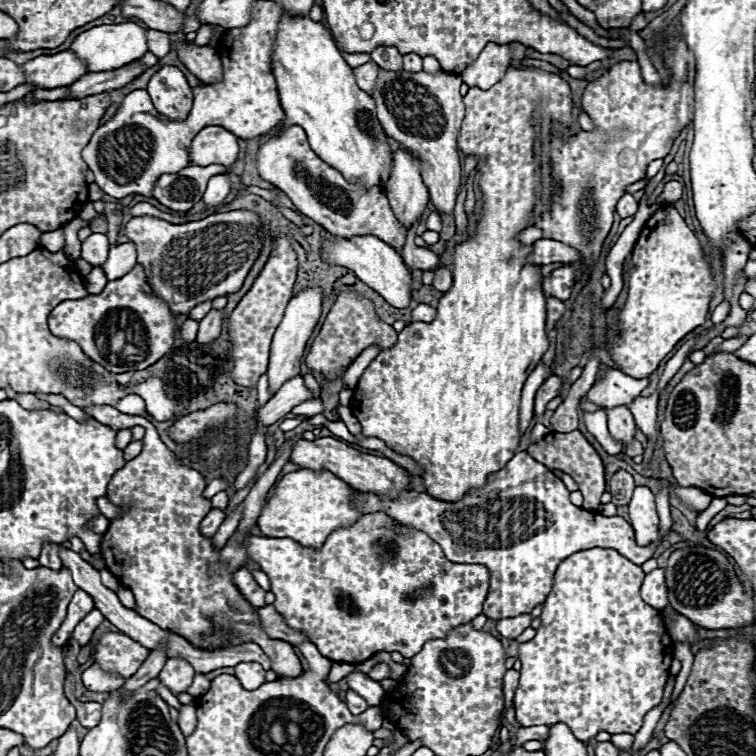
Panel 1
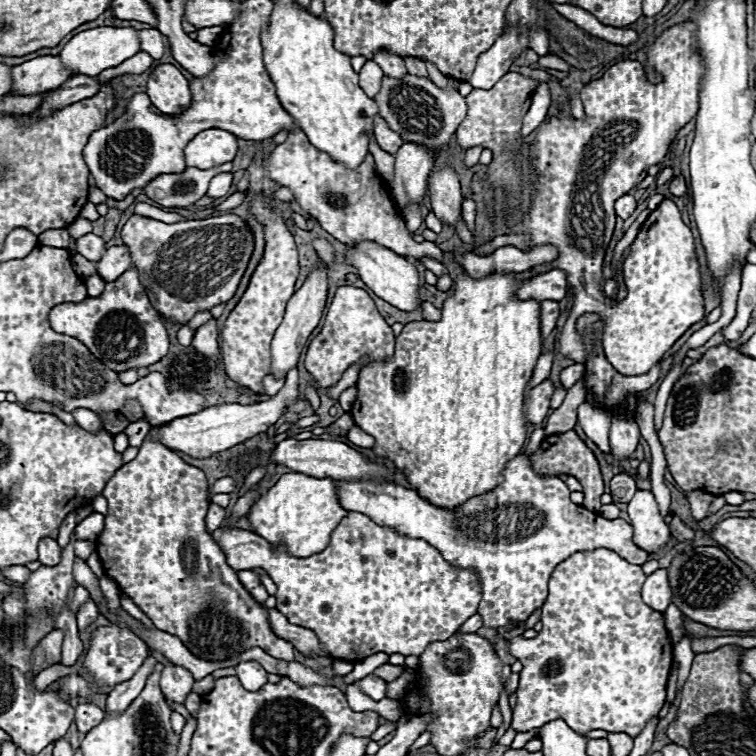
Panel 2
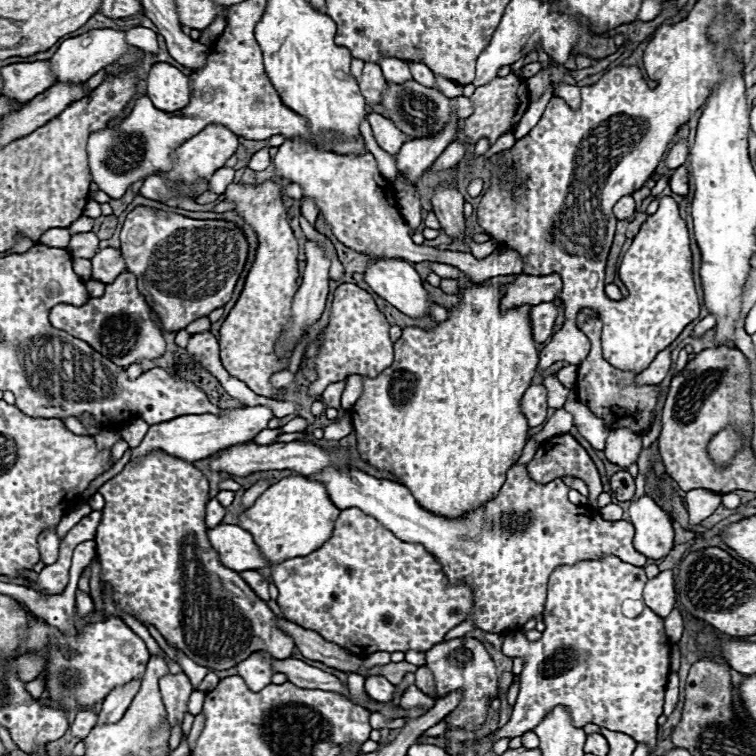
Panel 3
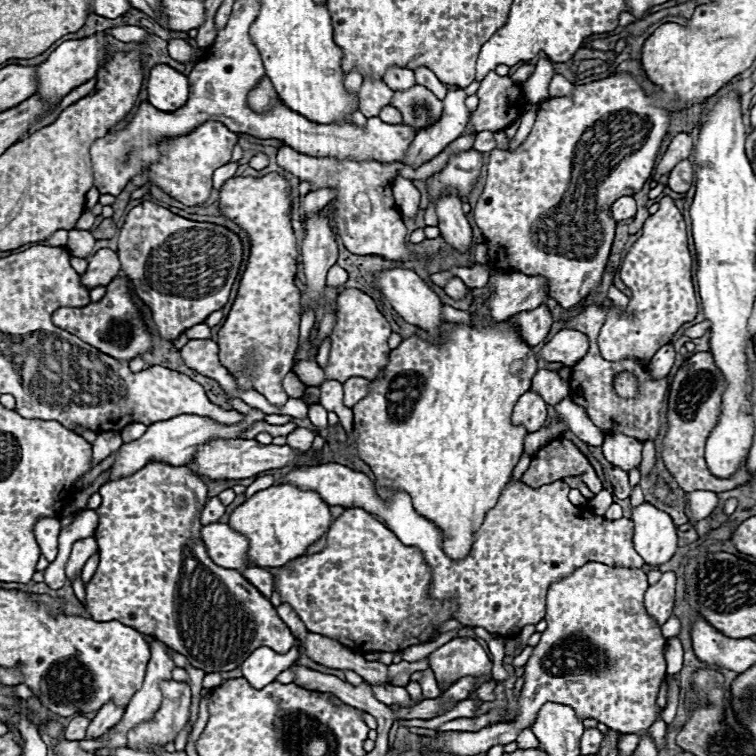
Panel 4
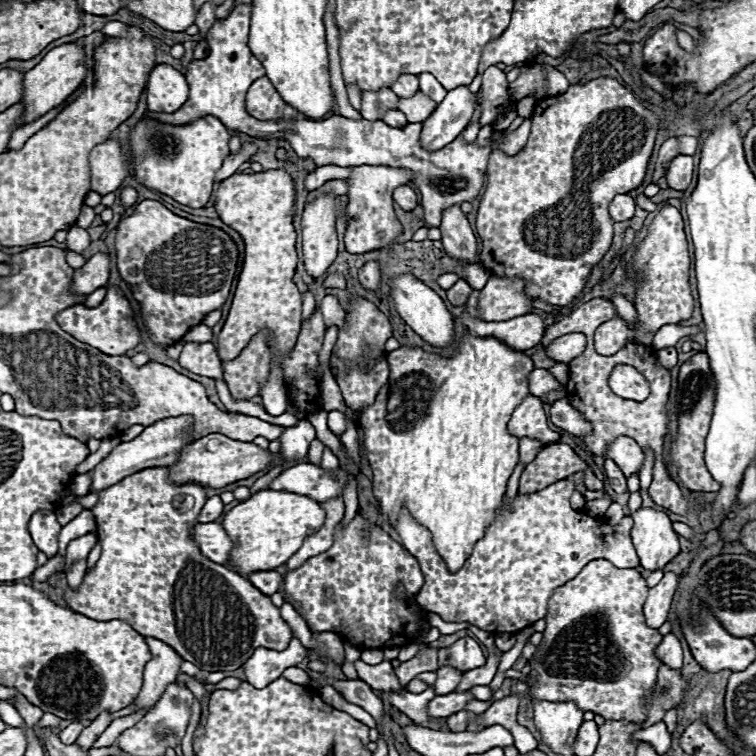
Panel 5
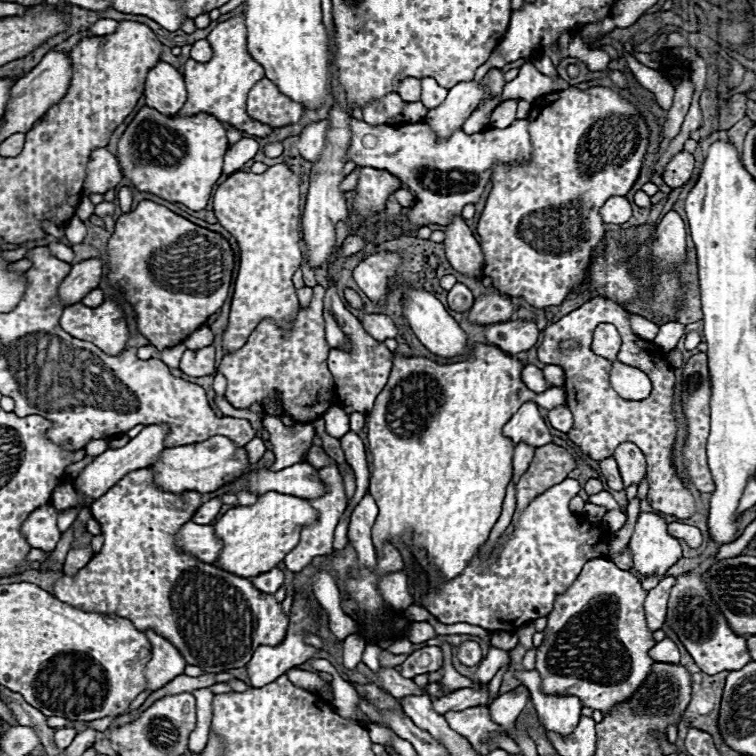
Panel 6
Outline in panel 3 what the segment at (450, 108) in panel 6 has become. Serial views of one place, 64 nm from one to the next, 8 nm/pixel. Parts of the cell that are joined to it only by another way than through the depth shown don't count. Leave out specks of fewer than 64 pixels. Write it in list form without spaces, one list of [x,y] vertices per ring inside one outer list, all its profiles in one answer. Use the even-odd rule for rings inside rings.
[[[452,116],[450,122],[434,136],[414,138],[412,142],[404,144],[404,148],[396,156],[398,172],[406,176],[412,184],[416,184],[416,180],[424,174],[424,170],[428,170],[432,162],[444,152],[444,148],[456,138],[458,126],[460,126],[460,120]]]

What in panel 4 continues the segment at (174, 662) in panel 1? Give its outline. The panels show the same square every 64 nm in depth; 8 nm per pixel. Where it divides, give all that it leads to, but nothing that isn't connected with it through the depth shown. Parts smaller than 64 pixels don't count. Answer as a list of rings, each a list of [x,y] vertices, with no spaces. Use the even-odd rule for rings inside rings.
[[[176,680],[162,682],[164,700],[158,712],[128,732],[128,748],[142,752],[176,740],[190,718],[190,686]]]

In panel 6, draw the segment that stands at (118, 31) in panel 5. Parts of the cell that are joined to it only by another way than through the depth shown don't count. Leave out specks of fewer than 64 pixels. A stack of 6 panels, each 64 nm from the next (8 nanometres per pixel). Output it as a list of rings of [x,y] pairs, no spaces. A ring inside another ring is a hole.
[[[102,18],[88,28],[88,32],[94,36],[106,36],[106,34],[112,34],[114,30],[116,30],[116,22],[110,18]]]

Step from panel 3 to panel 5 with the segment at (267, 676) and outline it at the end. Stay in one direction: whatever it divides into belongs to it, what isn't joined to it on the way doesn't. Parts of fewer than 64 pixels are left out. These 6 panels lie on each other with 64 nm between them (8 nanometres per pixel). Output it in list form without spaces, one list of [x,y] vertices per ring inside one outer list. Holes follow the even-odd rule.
[[[292,636],[286,650],[256,648],[250,660],[244,664],[246,680],[254,688],[266,688],[272,680],[280,678],[286,668],[300,664],[306,656],[308,656],[308,648],[304,648],[296,636]]]

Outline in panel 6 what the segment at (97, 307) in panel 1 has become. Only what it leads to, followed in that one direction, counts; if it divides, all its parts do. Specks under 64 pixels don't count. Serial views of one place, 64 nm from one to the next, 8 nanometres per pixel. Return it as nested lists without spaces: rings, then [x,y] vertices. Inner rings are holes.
[[[114,298],[106,300],[98,308],[88,308],[80,302],[64,308],[60,326],[70,336],[92,342],[110,356],[124,350],[130,338],[122,306]]]

